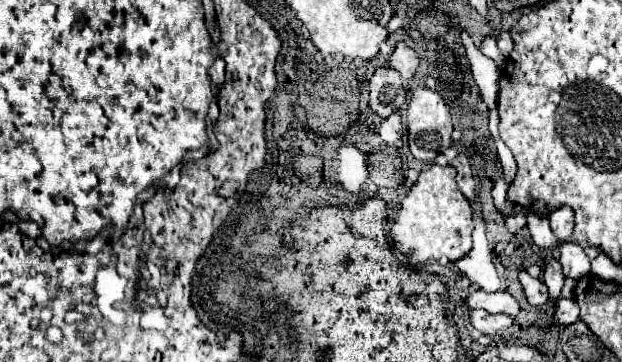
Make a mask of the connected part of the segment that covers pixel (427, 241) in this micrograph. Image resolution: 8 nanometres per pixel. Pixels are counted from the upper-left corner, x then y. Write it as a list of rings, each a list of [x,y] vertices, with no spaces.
[[[433,163],[419,173],[417,183],[401,201],[399,211],[403,211],[403,255],[411,257],[411,263],[423,265],[427,261],[439,261],[441,257],[457,261],[471,251],[473,209],[459,191],[455,175],[455,167],[441,167]]]

